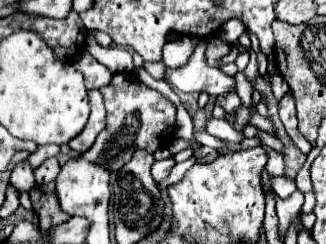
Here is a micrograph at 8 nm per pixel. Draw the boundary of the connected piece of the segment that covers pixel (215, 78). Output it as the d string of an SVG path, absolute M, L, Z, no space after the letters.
M197 44L183 66L165 68L165 82L181 92L207 92L209 96L225 96L235 90L233 78L205 64L205 44Z

